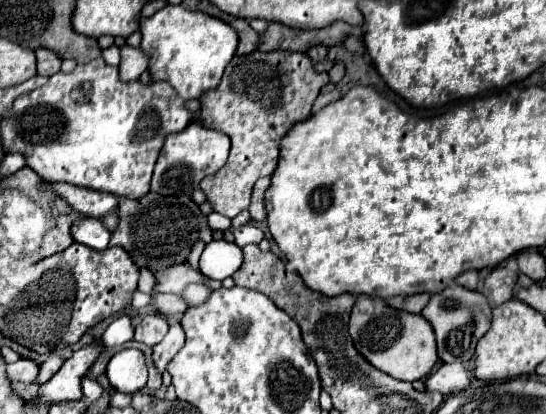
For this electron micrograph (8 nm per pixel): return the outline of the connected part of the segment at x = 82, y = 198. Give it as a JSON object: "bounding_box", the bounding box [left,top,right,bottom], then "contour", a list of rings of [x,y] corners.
{"bounding_box":[51,183,117,217],"contour":[[[51,183],[51,189],[65,199],[77,213],[85,217],[105,217],[107,213],[117,209],[117,197],[113,193],[101,193],[77,185],[65,185],[65,183]]]}

